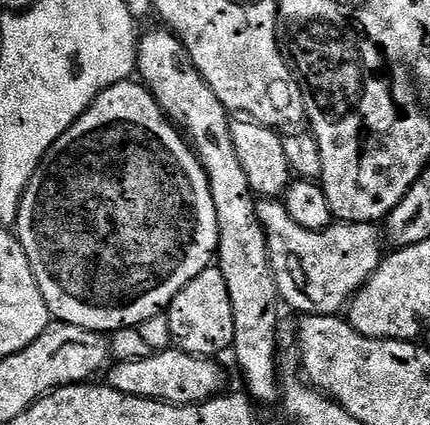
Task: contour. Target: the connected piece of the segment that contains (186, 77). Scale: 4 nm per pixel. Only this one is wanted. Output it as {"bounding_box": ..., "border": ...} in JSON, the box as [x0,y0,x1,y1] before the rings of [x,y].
{"bounding_box":[137,29,281,406],"border":[[[162,29],[151,30],[144,38],[142,35],[138,39],[137,74],[168,119],[185,131],[207,173],[219,225],[217,265],[221,276],[225,276],[229,300],[233,304],[231,350],[244,380],[247,381],[245,390],[251,401],[256,404],[264,402],[267,406],[275,402],[276,405],[281,398],[278,342],[281,299],[275,278],[271,274],[267,237],[255,211],[257,198],[251,193],[245,168],[241,168],[241,160],[237,160],[237,150],[233,148],[229,112],[221,104],[221,100],[217,100],[213,88],[209,88],[206,80],[199,75],[179,39],[170,29]]]}

